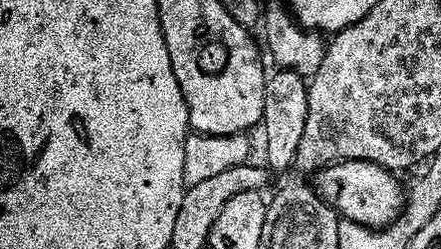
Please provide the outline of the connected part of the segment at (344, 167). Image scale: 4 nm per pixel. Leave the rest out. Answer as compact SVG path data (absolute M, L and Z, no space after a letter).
M365 161L337 162L315 176L315 188L338 215L368 230L383 230L393 223L403 206L403 188L392 171Z

